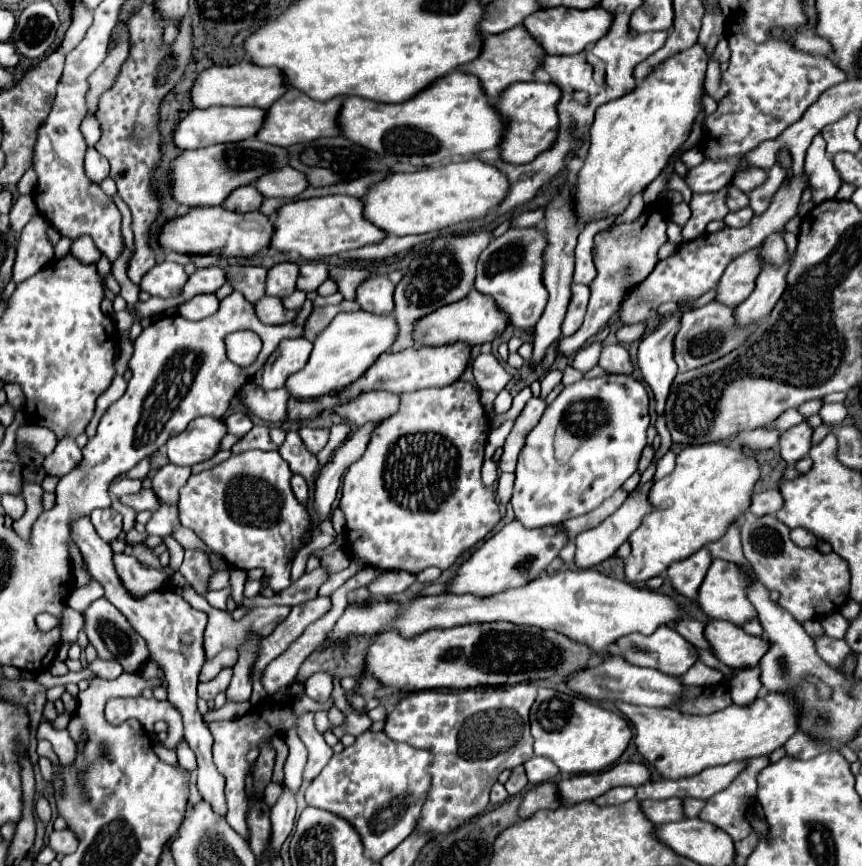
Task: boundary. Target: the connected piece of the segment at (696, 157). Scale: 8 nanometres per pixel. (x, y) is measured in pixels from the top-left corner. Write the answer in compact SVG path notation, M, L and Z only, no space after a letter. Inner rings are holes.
M694 147L694 149L686 151L686 153L680 157L680 161L682 161L686 167L696 167L696 165L700 165L700 163L704 161L704 153L702 153L700 147Z

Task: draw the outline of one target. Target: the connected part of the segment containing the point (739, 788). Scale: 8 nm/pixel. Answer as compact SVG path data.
M764 755L758 759L746 759L746 763L748 765L744 767L744 773L740 773L728 789L720 791L716 797L710 797L704 811L700 813L700 819L724 829L734 841L742 841L752 833L744 809L754 797L756 777L770 763L770 757Z

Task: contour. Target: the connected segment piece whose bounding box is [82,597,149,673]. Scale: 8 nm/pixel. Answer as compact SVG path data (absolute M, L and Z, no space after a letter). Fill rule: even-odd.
M96 599L88 609L84 609L84 629L88 635L88 641L98 651L100 659L112 659L118 661L126 673L137 673L149 660L149 651L144 645L144 639L128 625L128 619L106 599Z

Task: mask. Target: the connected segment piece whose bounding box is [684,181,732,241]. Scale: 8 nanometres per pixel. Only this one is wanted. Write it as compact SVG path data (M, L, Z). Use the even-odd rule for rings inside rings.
M732 181L722 187L720 191L714 193L698 193L692 195L690 201L690 209L692 209L692 217L684 227L684 239L692 241L700 235L704 235L704 227L714 221L714 219L724 219L724 215L728 215L728 205L726 205L726 195L730 189Z

